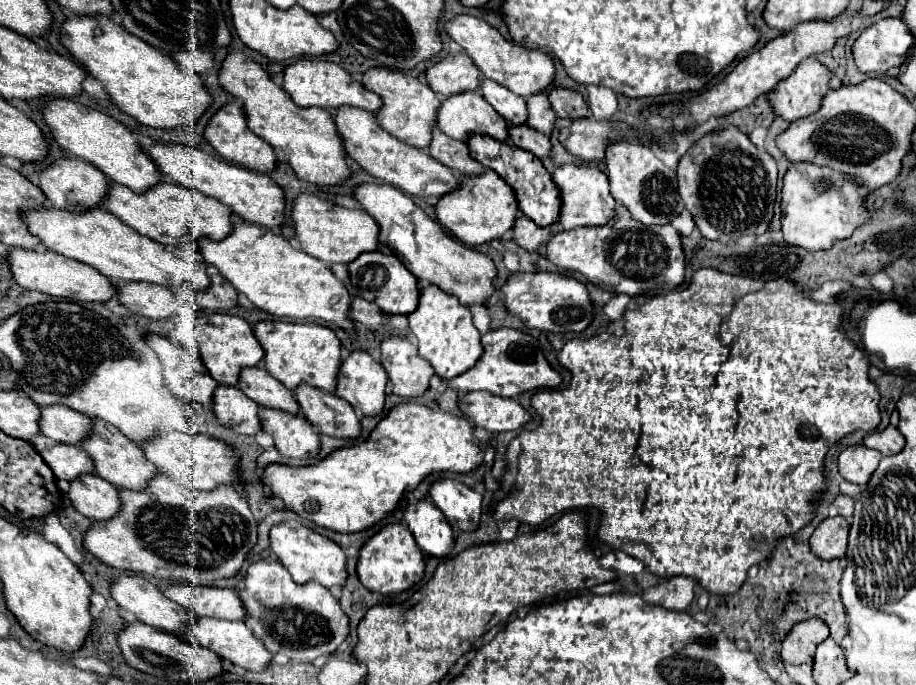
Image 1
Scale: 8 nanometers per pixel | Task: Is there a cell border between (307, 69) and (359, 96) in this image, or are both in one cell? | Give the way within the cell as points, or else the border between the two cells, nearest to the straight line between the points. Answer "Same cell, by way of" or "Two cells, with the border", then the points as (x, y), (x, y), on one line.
Same cell, by way of (330, 68), (347, 92)

